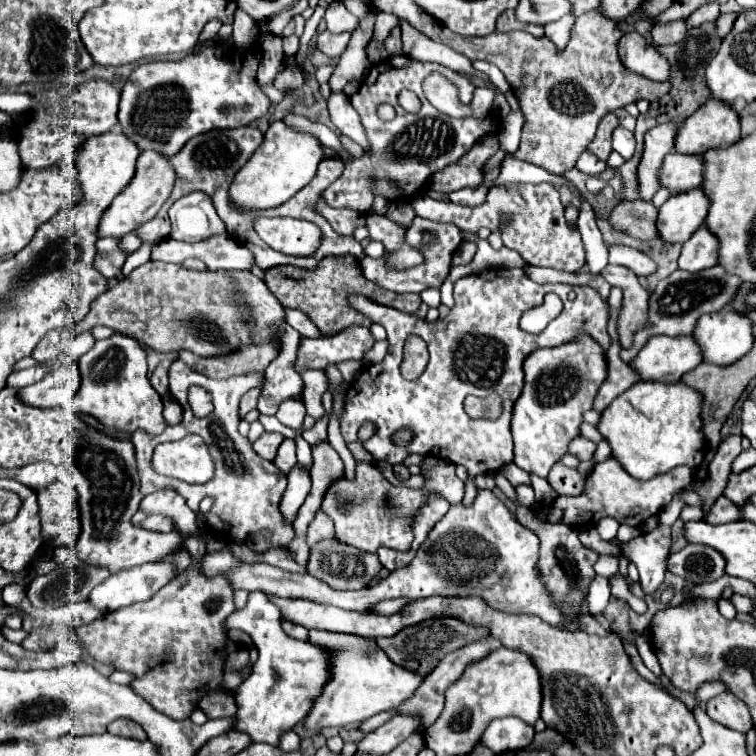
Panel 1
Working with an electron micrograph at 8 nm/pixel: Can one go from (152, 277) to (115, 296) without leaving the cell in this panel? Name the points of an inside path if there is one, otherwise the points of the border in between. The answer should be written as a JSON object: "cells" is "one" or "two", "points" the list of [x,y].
{"cells":"one","points":[[116,295]]}

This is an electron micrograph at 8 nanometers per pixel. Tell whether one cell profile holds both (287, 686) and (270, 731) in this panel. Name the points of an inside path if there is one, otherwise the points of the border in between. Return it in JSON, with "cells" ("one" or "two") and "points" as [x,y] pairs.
{"cells":"one","points":[[273,715]]}

